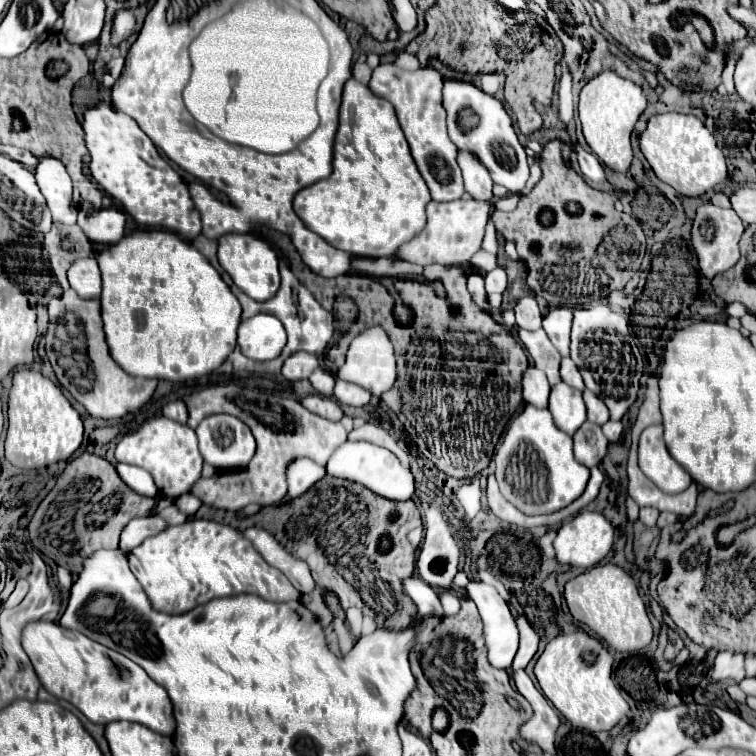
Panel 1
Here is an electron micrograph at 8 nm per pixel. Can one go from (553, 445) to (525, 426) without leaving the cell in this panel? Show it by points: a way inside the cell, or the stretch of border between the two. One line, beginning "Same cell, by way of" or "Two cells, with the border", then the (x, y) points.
Same cell, by way of (539, 441)

